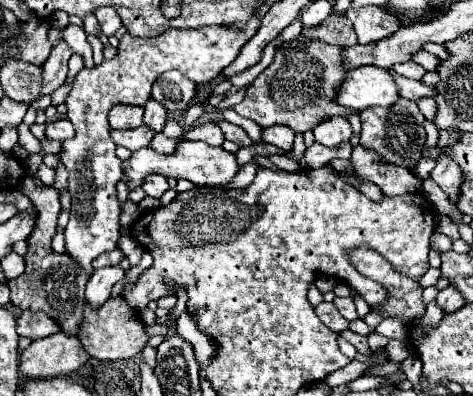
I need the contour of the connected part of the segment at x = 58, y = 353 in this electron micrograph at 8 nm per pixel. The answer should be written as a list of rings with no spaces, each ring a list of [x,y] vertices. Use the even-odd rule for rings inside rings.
[[[58,332],[58,334],[52,334],[48,338],[34,340],[20,354],[20,372],[24,374],[24,378],[54,378],[54,376],[70,374],[72,370],[80,368],[88,360],[90,360],[90,356],[76,336],[66,336],[64,332]]]

